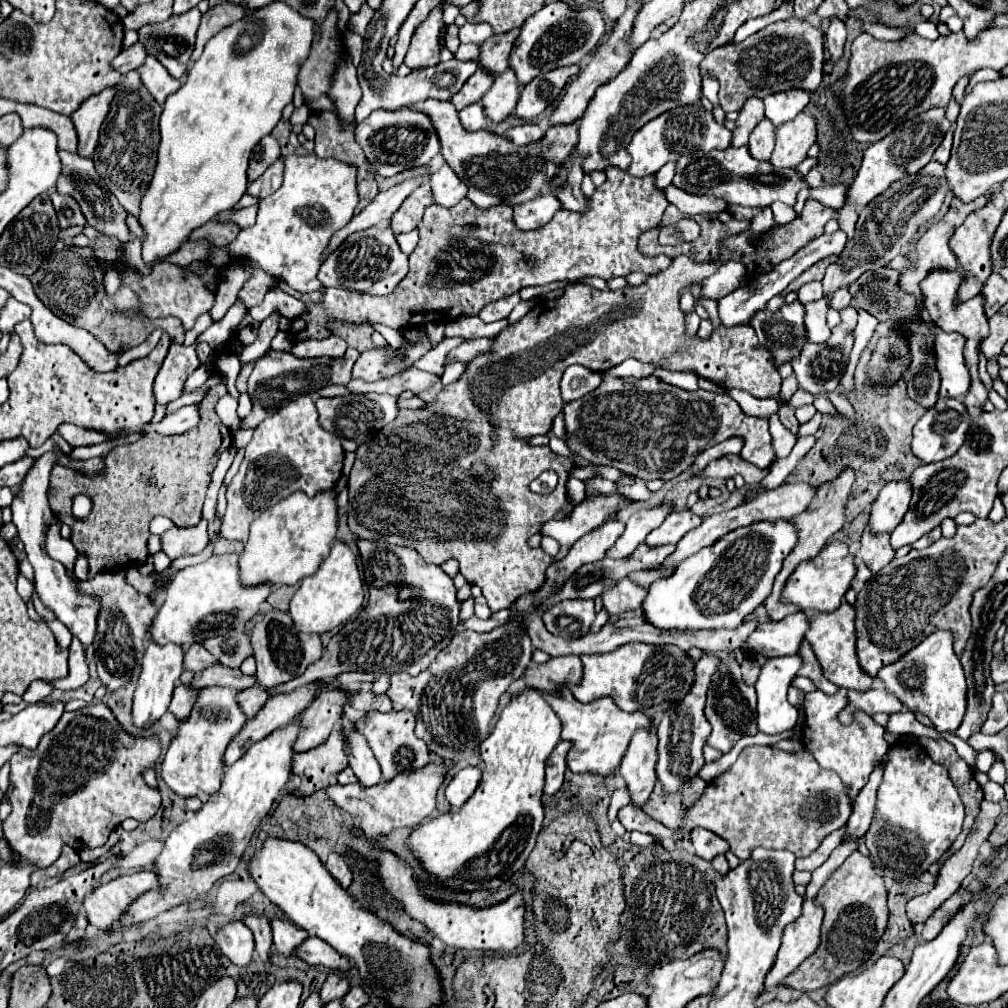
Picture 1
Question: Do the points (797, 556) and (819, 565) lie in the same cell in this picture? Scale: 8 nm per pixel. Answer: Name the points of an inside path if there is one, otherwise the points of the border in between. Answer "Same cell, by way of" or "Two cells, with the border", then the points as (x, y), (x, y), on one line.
Two cells, with the border (782, 593), (786, 580), (790, 578), (794, 570), (803, 561), (811, 560), (814, 556), (817, 556), (832, 539)

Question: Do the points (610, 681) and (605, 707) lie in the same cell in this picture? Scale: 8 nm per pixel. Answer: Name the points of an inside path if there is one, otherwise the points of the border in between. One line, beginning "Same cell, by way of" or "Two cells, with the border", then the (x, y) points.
Two cells, with the border (568, 688), (580, 702), (588, 703), (598, 698), (611, 696), (619, 706), (619, 709), (626, 712), (640, 711), (655, 719)

